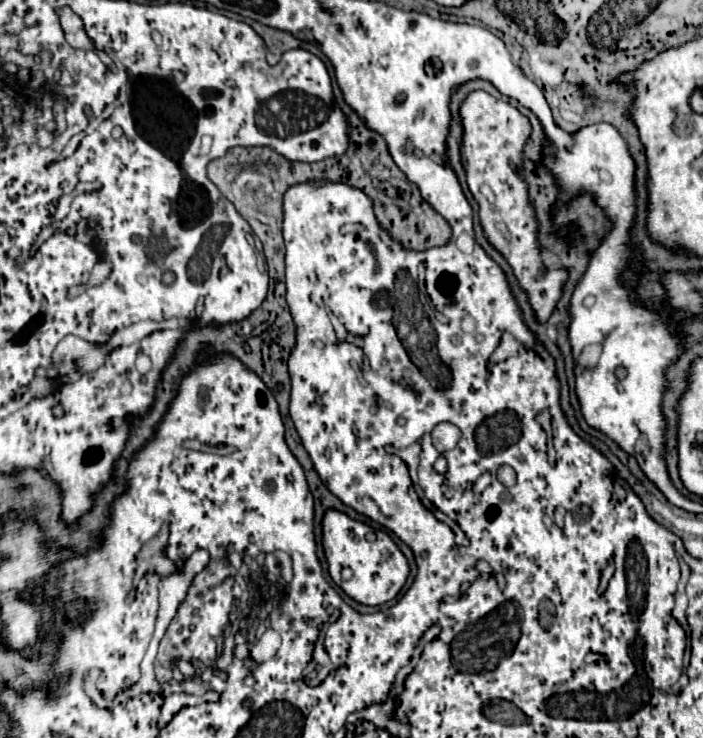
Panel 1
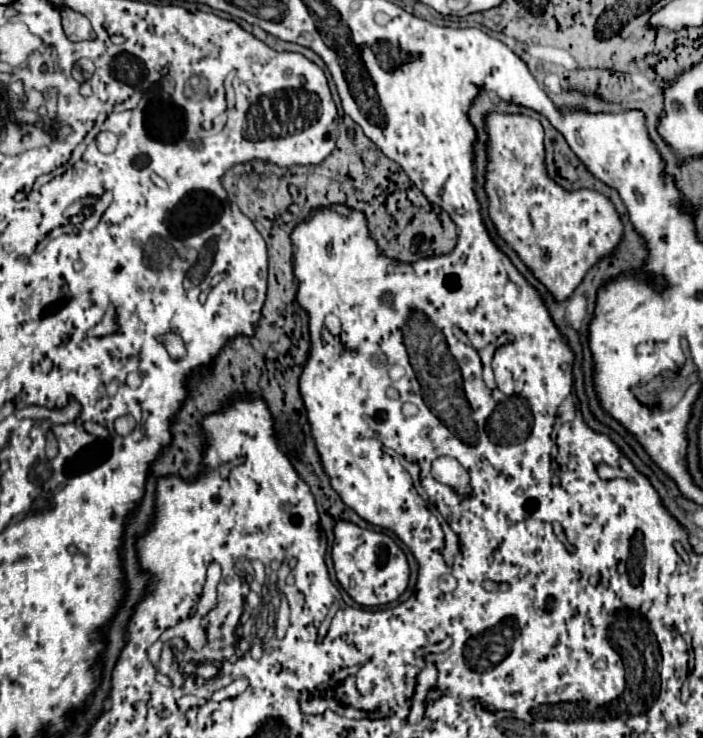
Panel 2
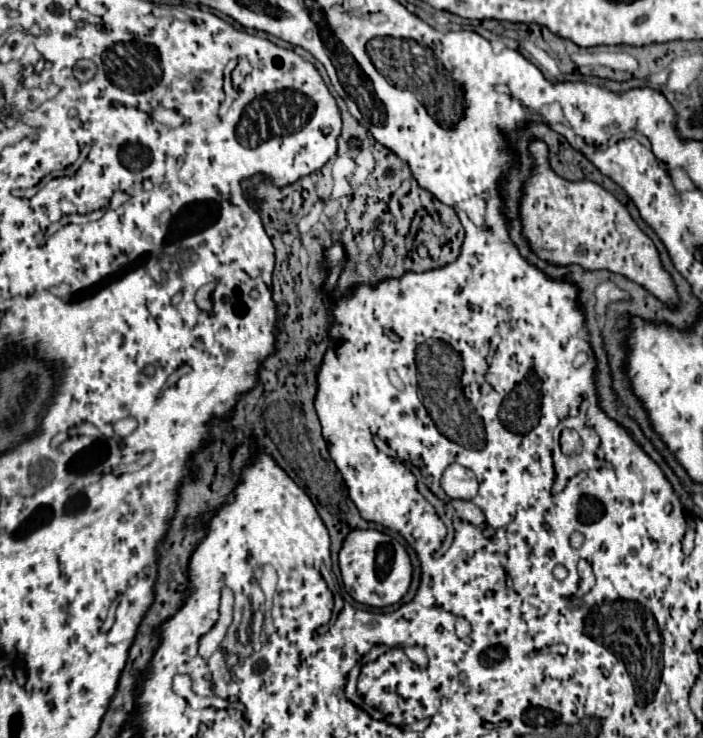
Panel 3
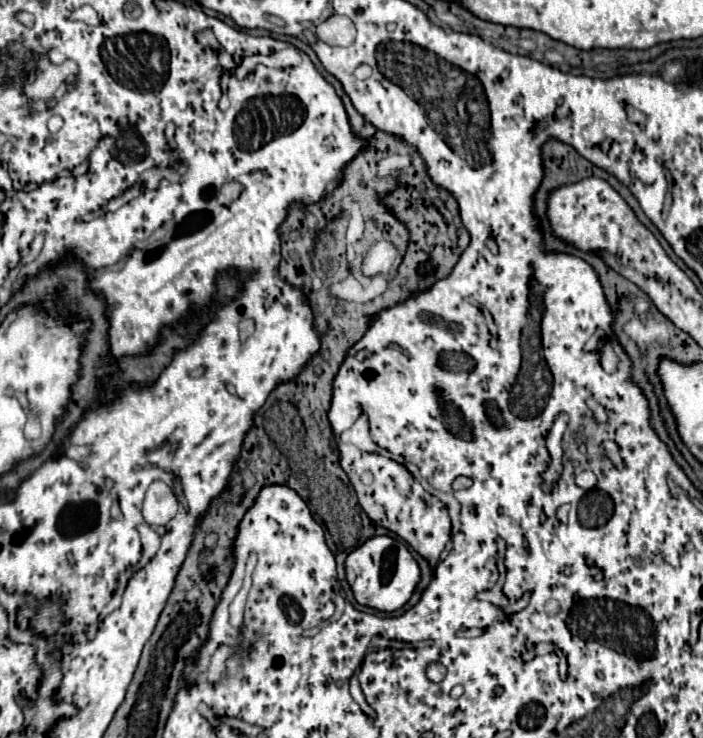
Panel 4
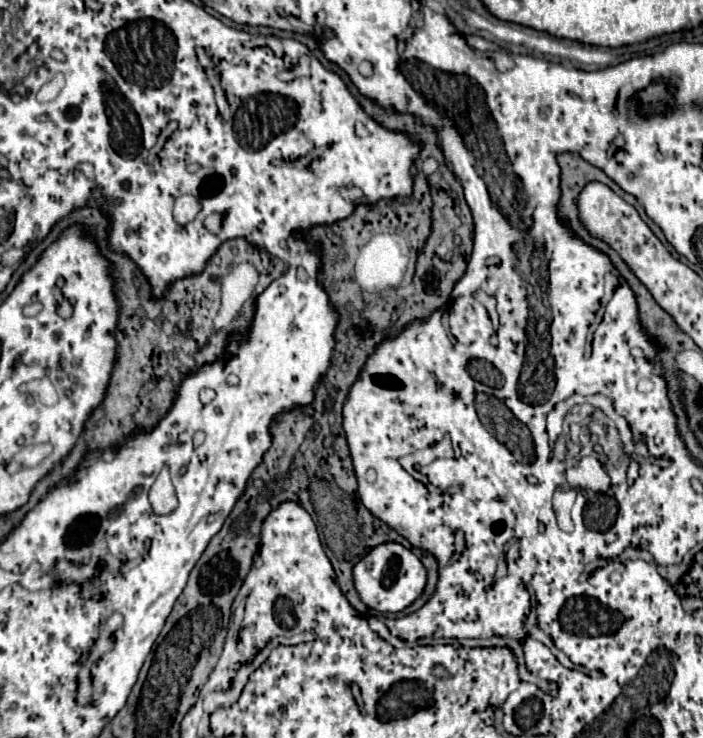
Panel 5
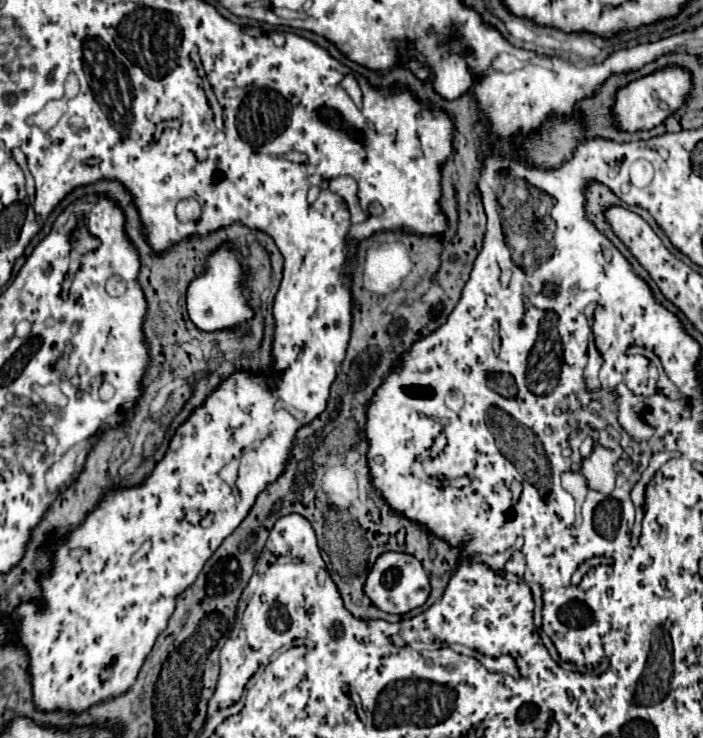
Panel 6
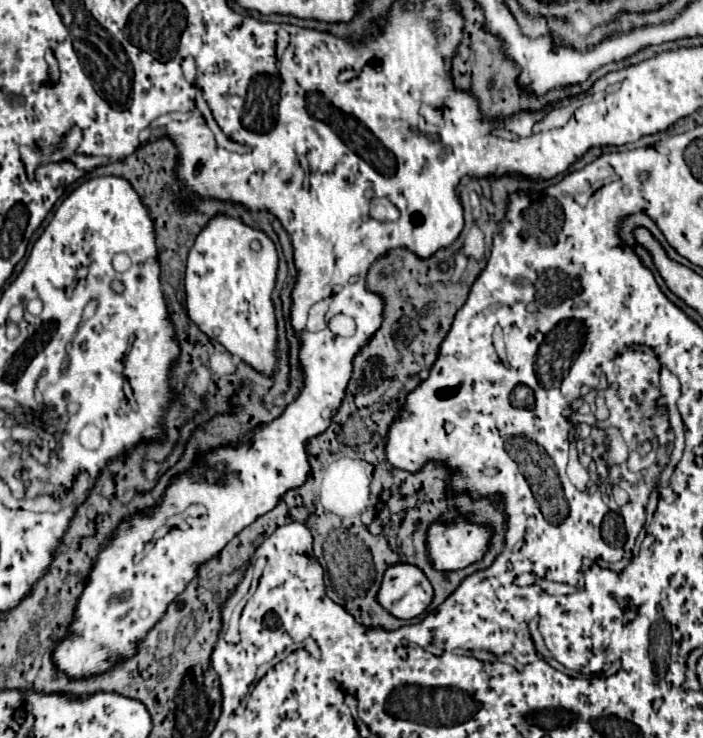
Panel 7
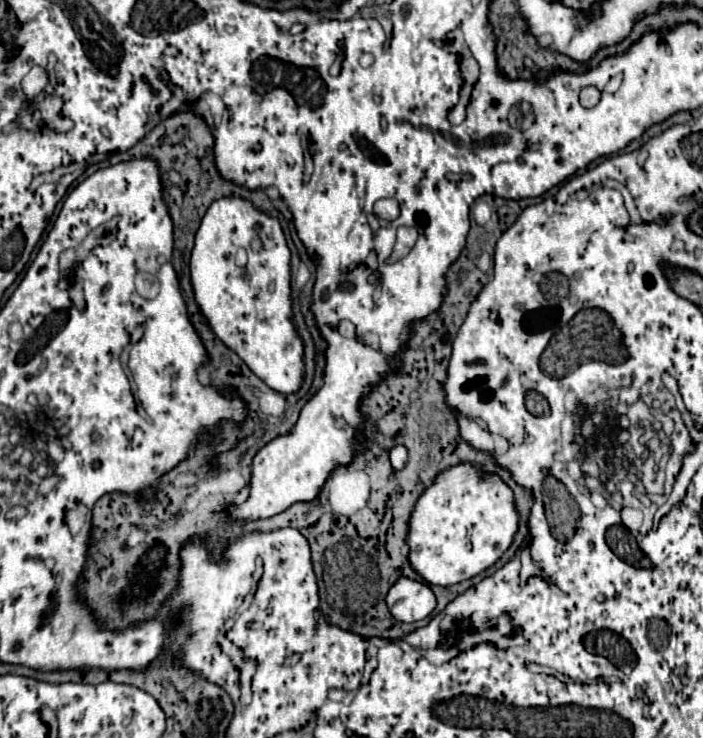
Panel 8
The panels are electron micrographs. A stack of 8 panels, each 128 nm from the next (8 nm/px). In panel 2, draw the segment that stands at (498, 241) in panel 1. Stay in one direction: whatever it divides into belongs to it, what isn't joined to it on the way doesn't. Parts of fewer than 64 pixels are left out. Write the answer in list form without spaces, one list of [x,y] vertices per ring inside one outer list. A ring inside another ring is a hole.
[[[488,112],[486,118],[484,118],[484,130],[486,130],[486,136],[488,136],[488,140],[486,140],[486,154],[488,154],[488,156],[486,156],[486,184],[484,184],[484,190],[486,190],[488,202],[490,202],[490,206],[488,206],[490,220],[494,222],[494,226],[496,226],[496,230],[498,230],[500,238],[518,254],[518,258],[526,264],[526,268],[534,274],[534,278],[540,280],[540,282],[546,286],[546,290],[552,294],[552,298],[554,298],[556,302],[564,302],[564,300],[568,300],[568,298],[572,296],[572,292],[576,290],[576,286],[580,284],[580,280],[584,278],[584,274],[588,272],[588,268],[594,266],[600,258],[610,256],[612,250],[616,248],[616,244],[620,242],[622,222],[620,222],[620,218],[618,218],[618,212],[614,210],[612,202],[610,202],[606,196],[602,196],[602,194],[598,194],[598,192],[594,192],[594,190],[582,188],[582,190],[568,192],[568,190],[560,188],[552,178],[548,178],[546,168],[544,168],[544,130],[542,130],[542,124],[540,124],[538,120],[534,120],[534,118],[526,116],[526,114]]]

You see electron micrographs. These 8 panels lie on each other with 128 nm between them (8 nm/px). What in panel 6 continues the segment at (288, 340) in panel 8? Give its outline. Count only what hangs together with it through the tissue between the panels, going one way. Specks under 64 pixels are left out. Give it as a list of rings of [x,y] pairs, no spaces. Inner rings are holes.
[[[222,244],[208,260],[206,272],[192,280],[188,286],[188,314],[190,320],[206,332],[214,332],[220,328],[234,328],[252,318],[252,310],[246,304],[246,296],[242,292],[242,280],[246,278],[246,268],[240,264],[232,244]]]

